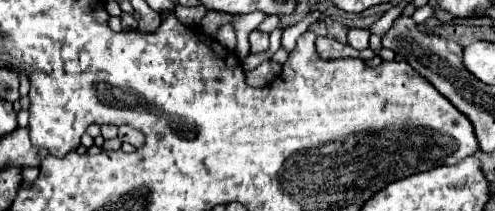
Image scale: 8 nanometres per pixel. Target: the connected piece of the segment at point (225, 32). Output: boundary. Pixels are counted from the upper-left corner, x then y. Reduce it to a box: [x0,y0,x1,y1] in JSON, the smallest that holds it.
[216,24,237,50]

